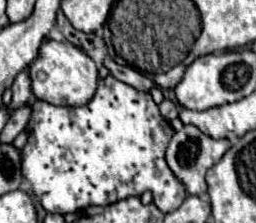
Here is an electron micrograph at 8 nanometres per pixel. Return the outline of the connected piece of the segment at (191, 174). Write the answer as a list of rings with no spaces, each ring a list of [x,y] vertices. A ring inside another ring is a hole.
[[[183,125],[183,129],[171,137],[171,143],[167,147],[167,163],[171,171],[185,183],[189,195],[205,195],[207,193],[205,173],[209,167],[213,167],[213,163],[221,159],[221,155],[225,155],[229,147],[231,143],[227,139],[211,139],[209,135],[201,133],[195,125]]]

